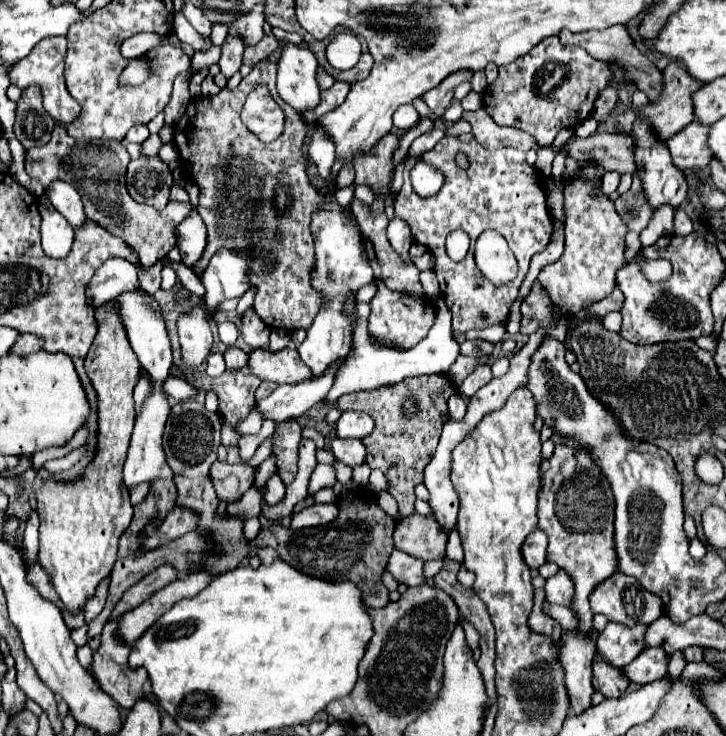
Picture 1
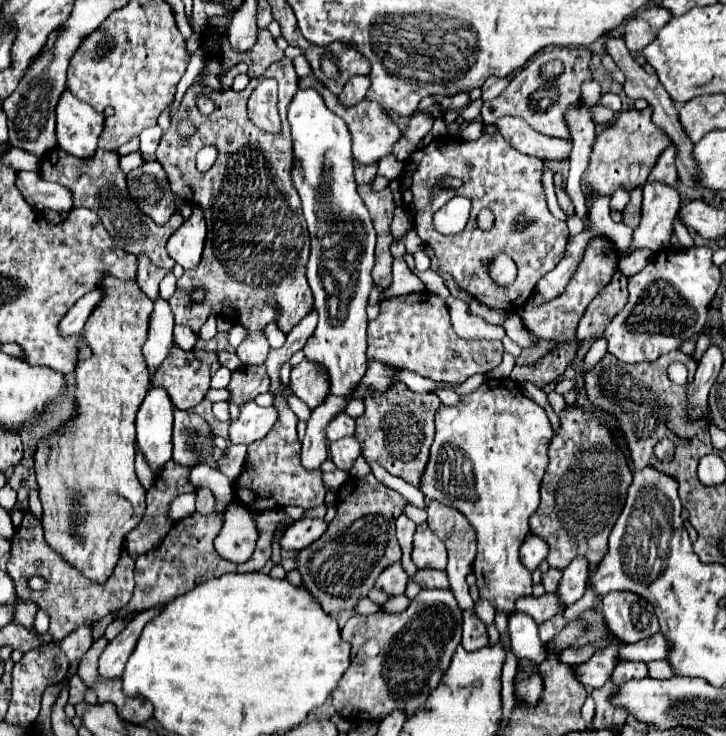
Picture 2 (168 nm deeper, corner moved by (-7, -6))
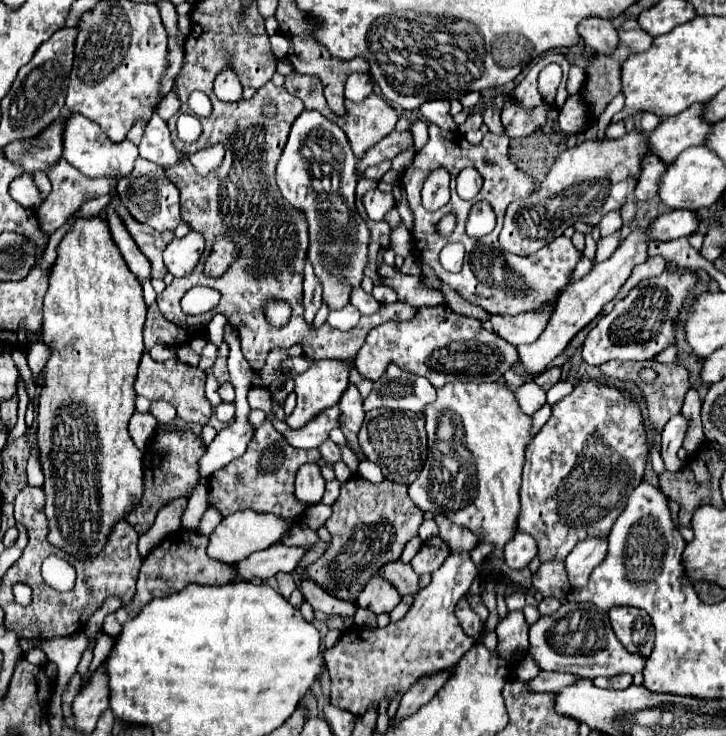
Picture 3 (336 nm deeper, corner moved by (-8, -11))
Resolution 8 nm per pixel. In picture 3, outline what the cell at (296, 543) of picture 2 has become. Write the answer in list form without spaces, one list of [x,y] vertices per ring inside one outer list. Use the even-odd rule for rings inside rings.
[[[271,545],[263,551],[257,551],[255,555],[249,555],[249,559],[243,559],[243,563],[237,563],[237,571],[245,581],[253,579],[269,579],[279,571],[291,573],[307,553],[305,547],[287,547],[287,545]]]

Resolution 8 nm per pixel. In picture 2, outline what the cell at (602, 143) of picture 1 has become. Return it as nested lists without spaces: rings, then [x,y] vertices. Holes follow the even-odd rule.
[[[500,118],[496,124],[498,132],[506,138],[506,142],[522,154],[536,156],[540,160],[566,160],[572,150],[572,142],[564,138],[550,138],[532,130],[520,118]]]

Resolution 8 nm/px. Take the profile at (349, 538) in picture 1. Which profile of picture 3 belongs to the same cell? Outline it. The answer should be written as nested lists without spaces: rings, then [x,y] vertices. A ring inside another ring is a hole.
[[[351,477],[341,485],[341,495],[333,503],[333,515],[327,519],[331,545],[321,559],[305,567],[305,573],[331,597],[357,605],[357,597],[367,581],[387,563],[401,557],[405,543],[417,535],[423,523],[423,511],[411,503],[407,485],[383,481],[379,485]]]

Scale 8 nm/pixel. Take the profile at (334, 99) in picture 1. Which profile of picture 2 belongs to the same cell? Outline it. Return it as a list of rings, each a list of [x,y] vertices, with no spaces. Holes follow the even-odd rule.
[[[354,76],[346,82],[346,86],[340,94],[340,102],[346,104],[346,106],[352,106],[366,96],[368,88],[370,88],[370,78],[368,76]]]

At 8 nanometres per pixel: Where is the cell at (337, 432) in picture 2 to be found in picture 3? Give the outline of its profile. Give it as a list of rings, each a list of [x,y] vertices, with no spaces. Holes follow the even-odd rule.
[[[329,407],[319,413],[311,423],[297,431],[287,431],[283,437],[297,449],[317,449],[325,439],[329,439],[331,429],[339,427],[339,407]]]

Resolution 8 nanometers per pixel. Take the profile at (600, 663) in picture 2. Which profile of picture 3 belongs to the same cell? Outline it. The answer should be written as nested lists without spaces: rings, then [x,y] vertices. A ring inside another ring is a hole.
[[[543,671],[535,679],[529,681],[531,691],[553,691],[559,693],[563,687],[569,687],[571,683],[577,683],[581,677],[571,675],[571,673],[561,673],[561,671]]]

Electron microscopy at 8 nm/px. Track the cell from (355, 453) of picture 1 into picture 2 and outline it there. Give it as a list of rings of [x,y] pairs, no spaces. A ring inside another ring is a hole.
[[[354,436],[350,438],[340,438],[336,442],[328,444],[330,450],[330,458],[332,462],[340,468],[340,470],[350,470],[352,462],[360,456],[360,444]]]

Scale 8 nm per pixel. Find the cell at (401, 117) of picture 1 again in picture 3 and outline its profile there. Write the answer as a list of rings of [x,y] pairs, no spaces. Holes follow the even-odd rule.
[[[435,99],[435,101],[429,101],[429,103],[423,103],[419,107],[421,115],[429,121],[429,123],[435,123],[437,127],[441,127],[443,131],[445,129],[451,129],[451,131],[457,131],[459,127],[453,123],[453,117],[449,115],[449,101],[445,99]]]

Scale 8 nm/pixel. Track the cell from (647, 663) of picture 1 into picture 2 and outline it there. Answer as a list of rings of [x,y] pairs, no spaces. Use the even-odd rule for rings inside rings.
[[[620,662],[620,664],[614,668],[610,680],[612,680],[616,686],[620,686],[620,684],[624,684],[624,682],[628,682],[628,680],[646,678],[646,676],[648,676],[648,668],[646,668],[644,662]]]

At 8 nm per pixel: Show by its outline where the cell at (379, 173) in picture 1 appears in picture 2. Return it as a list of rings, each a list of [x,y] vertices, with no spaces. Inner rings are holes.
[[[304,76],[304,78],[298,78],[298,86],[300,88],[314,88],[318,90],[318,94],[324,98],[324,104],[334,112],[338,114],[340,118],[344,118],[344,122],[348,124],[350,128],[350,134],[352,134],[352,152],[354,152],[354,158],[362,164],[372,164],[372,162],[378,162],[382,156],[390,154],[392,152],[392,146],[398,142],[400,138],[400,128],[394,124],[394,120],[382,110],[382,106],[378,106],[378,102],[372,102],[372,100],[362,100],[354,106],[344,106],[340,104],[338,96],[334,96],[330,90],[326,90],[326,86],[316,78],[316,76]]]

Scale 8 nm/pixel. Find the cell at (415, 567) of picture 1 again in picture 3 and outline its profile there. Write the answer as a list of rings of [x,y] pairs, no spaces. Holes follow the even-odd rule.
[[[379,575],[373,577],[367,587],[359,595],[359,605],[371,609],[375,615],[379,613],[389,613],[393,607],[401,601],[401,595],[387,579],[381,579]]]

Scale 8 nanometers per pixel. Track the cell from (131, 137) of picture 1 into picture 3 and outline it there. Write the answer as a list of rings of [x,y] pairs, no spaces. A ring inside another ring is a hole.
[[[157,113],[149,119],[145,127],[145,135],[139,143],[139,155],[161,167],[169,167],[179,161],[179,153],[173,147],[167,123],[159,119]]]

